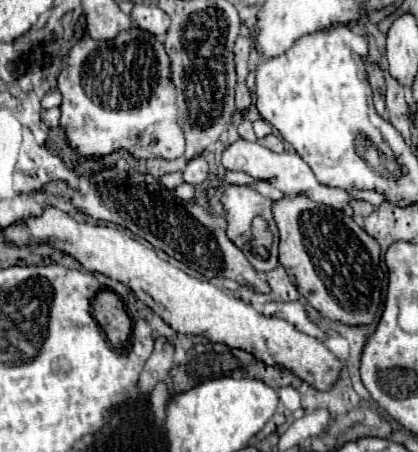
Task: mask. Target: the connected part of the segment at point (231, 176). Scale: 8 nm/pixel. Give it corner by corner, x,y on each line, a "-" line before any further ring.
226,171
226,177
224,179
226,179
226,183
234,183
234,185
250,185
250,183
256,181
250,175
238,173
238,171

